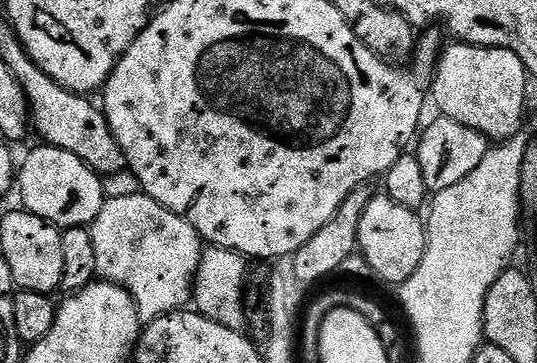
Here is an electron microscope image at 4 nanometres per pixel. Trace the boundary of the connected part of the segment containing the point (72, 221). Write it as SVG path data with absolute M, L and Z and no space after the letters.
M38 145L35 151L28 152L16 171L16 191L22 194L21 206L59 229L89 228L96 221L108 198L107 192L102 192L102 183L100 176L84 165L80 157L49 145Z

